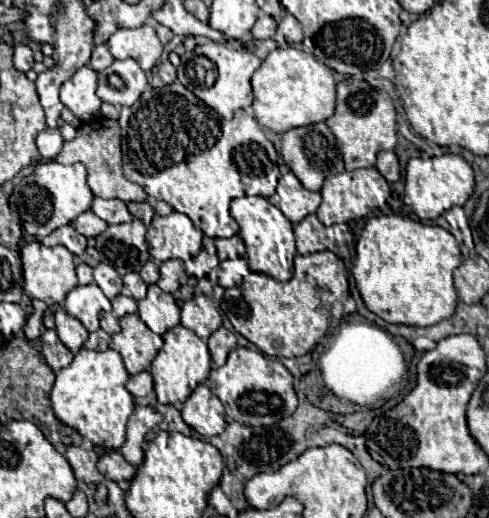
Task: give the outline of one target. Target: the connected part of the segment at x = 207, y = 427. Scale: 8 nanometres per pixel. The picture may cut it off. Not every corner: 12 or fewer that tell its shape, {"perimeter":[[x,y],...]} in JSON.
{"perimeter":[[205,384],[183,404],[183,420],[201,436],[227,426],[221,400]]}

